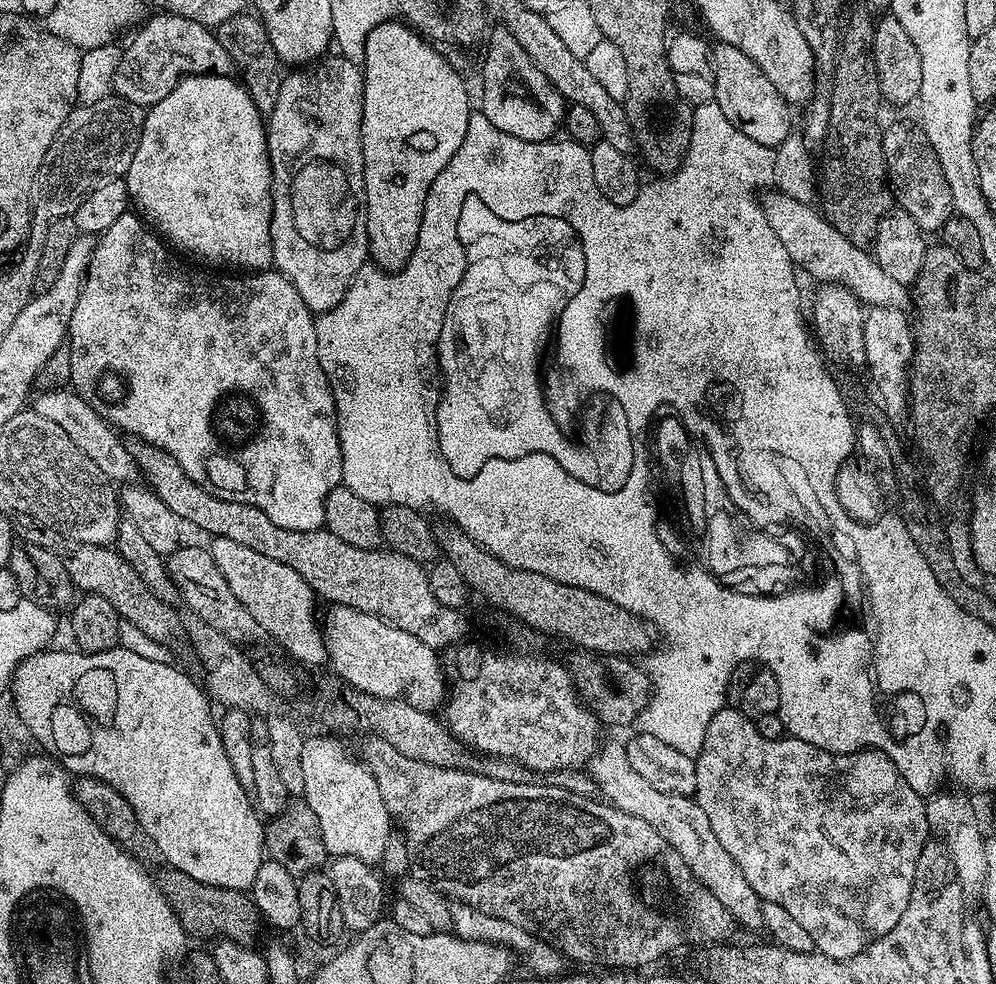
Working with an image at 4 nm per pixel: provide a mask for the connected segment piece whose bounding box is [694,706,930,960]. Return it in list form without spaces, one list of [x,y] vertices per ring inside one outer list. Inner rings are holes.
[[[725,706],[714,714],[702,748],[694,757],[698,774],[695,802],[702,806],[718,842],[738,862],[738,870],[761,901],[782,906],[810,934],[815,951],[835,960],[854,958],[854,954],[894,930],[910,902],[918,854],[930,839],[927,807],[901,773],[888,780],[888,768],[880,768],[880,764],[864,768],[864,776],[860,776],[856,760],[844,760],[844,764],[828,760],[828,780],[820,780],[820,776],[812,776],[812,768],[808,768],[812,760],[804,752],[804,780],[800,780],[800,768],[796,768],[800,764],[800,756],[796,756],[800,744],[791,738],[764,744],[757,732],[755,723],[739,707]],[[856,808],[864,816],[856,816]],[[856,820],[864,820],[864,824],[856,828]]]

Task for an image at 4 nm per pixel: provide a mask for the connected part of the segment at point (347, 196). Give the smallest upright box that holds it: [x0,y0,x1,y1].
[266,54,369,314]

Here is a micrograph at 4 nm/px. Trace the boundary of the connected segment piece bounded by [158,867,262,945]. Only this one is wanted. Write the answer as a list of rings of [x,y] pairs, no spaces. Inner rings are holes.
[[[165,867],[164,873],[158,876],[158,883],[166,902],[170,902],[172,915],[180,919],[180,927],[185,933],[197,932],[200,936],[212,936],[226,940],[237,940],[240,944],[251,945],[256,936],[256,927],[262,924],[262,917],[256,910],[255,904],[245,893],[238,890],[226,890],[218,886],[206,886],[190,878],[190,874],[182,874],[182,870]]]

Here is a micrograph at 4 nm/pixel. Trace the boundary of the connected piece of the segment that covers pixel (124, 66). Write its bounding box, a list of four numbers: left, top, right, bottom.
[111,12,233,108]

